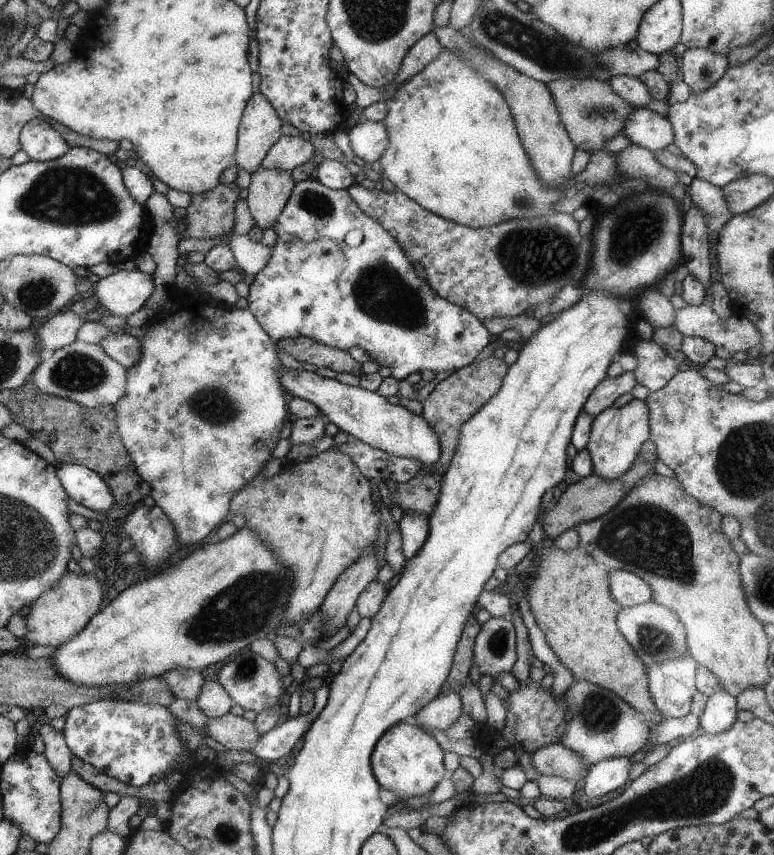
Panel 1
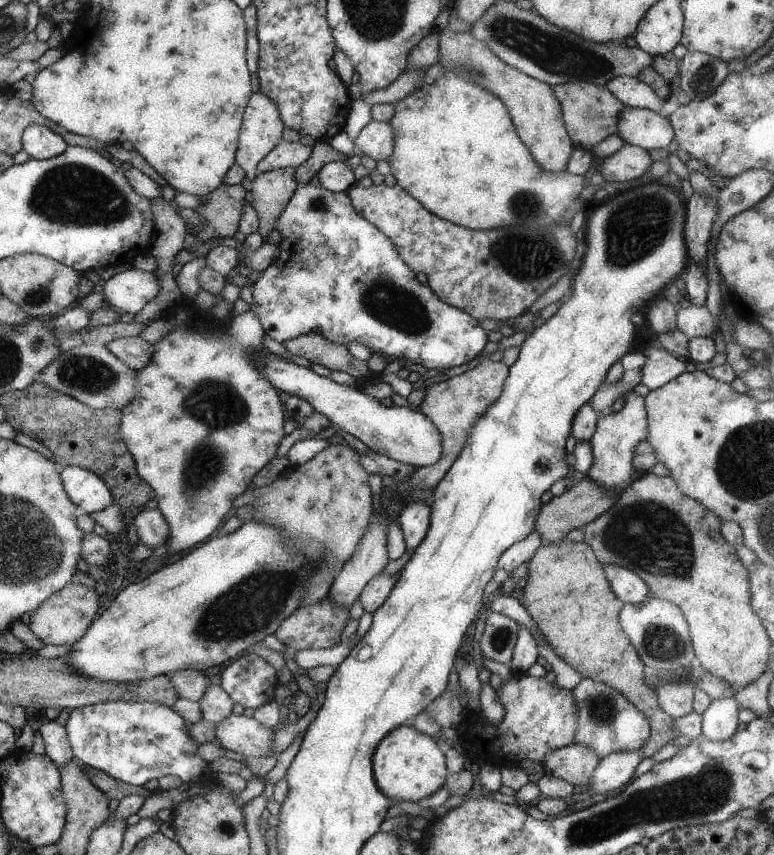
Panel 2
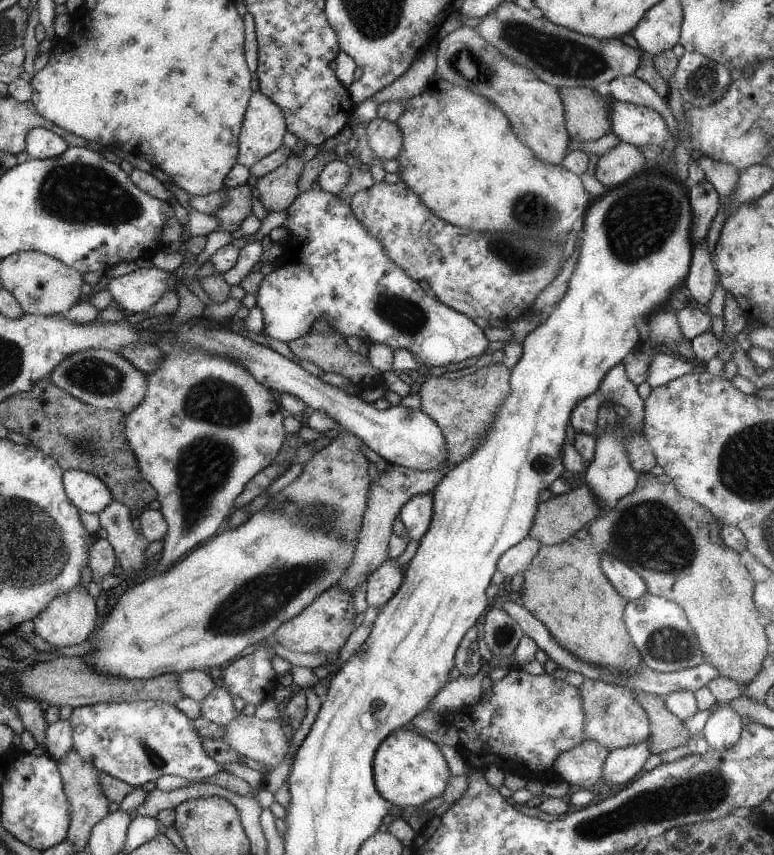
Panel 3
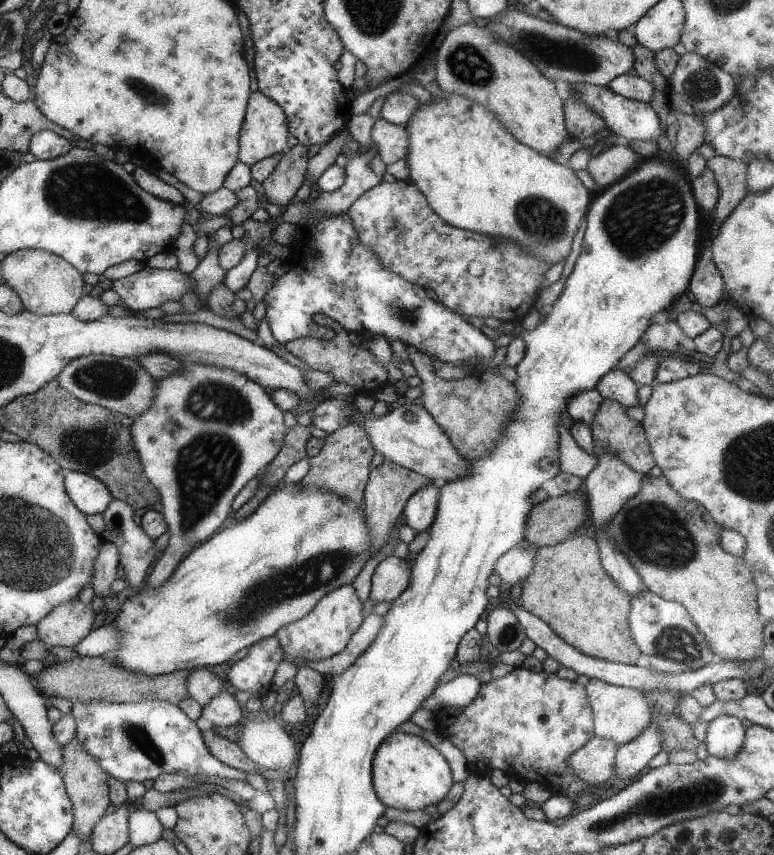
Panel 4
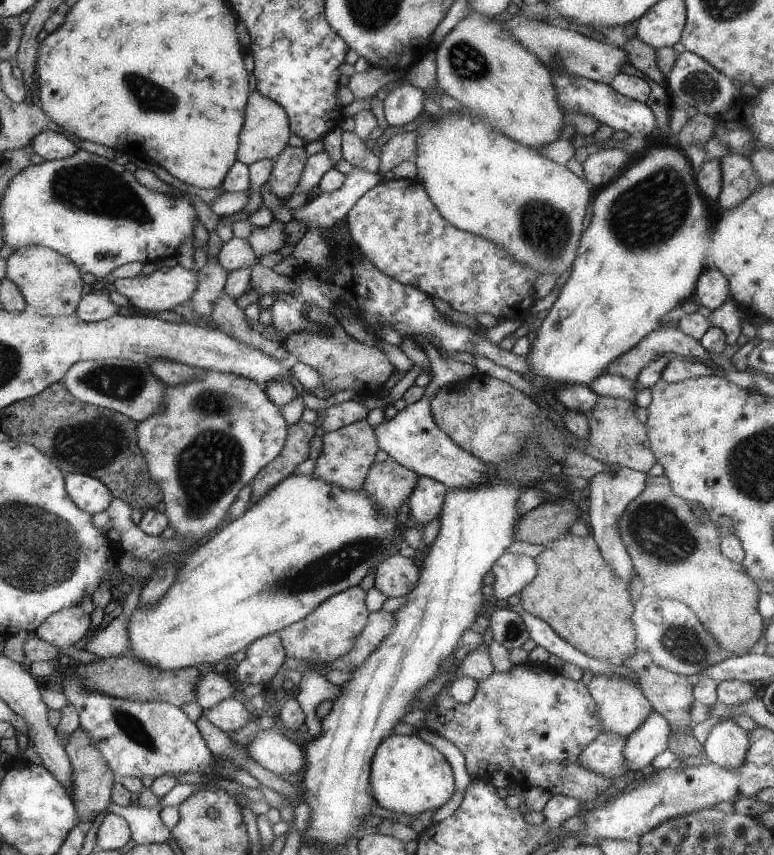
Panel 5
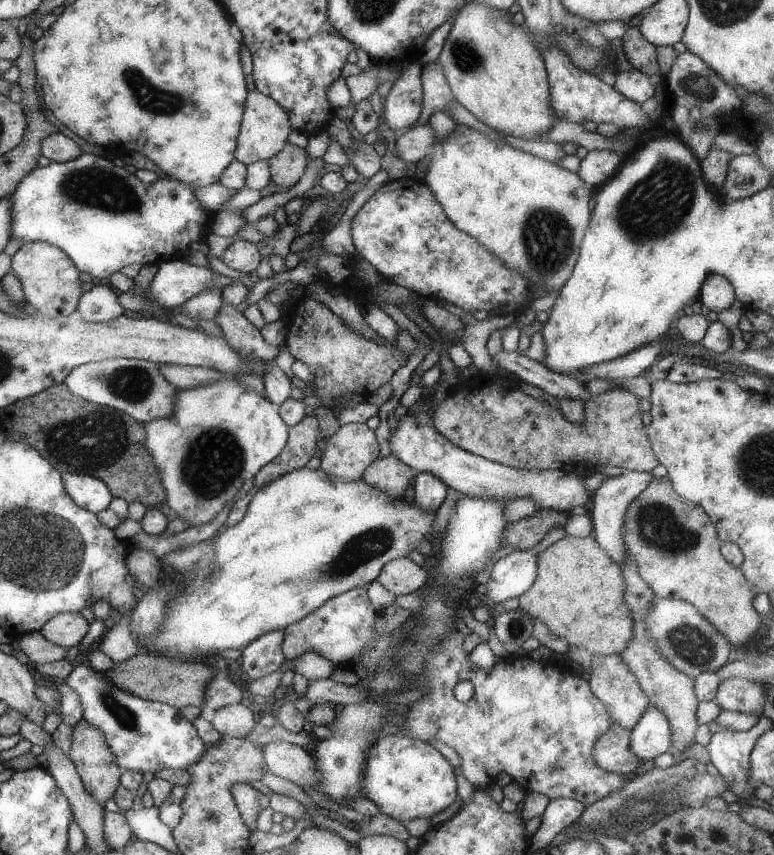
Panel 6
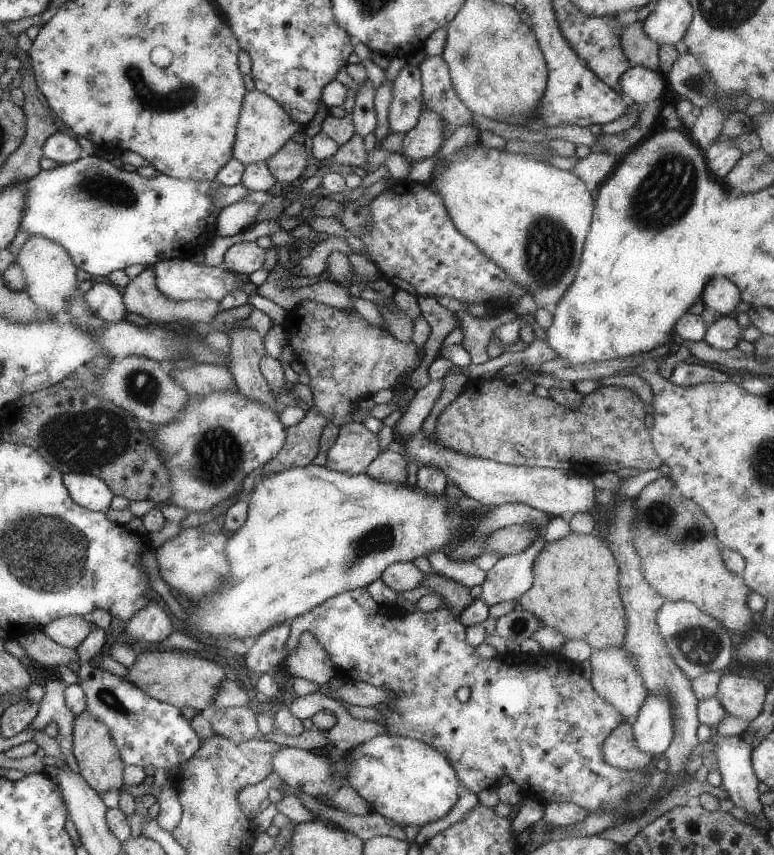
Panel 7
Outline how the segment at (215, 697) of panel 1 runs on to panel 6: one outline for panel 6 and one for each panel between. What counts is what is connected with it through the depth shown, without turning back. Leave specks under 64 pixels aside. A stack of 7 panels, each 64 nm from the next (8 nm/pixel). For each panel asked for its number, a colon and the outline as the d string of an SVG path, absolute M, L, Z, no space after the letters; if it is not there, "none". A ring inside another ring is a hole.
2: M209 684L197 704L201 708L203 722L219 724L219 722L223 722L225 718L231 716L231 708L233 708L235 700L221 686Z
3: M211 688L203 700L199 702L201 706L201 718L209 724L225 726L235 718L235 708L233 708L233 698L225 688Z
4: M219 690L217 694L213 694L201 708L201 718L207 718L211 722L211 726L235 726L243 720L245 710L241 706L237 706L237 702L233 700L231 694L227 694L225 690Z
5: M225 698L225 700L217 702L213 708L205 710L203 716L221 732L231 732L231 730L237 730L239 726L247 724L249 708L241 702L237 702L235 698Z
6: M231 704L231 706L223 706L217 712L207 714L211 726L227 736L227 738L243 738L245 732L251 730L253 722L253 712L241 704Z

